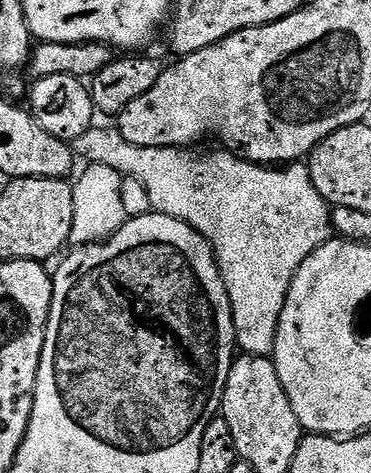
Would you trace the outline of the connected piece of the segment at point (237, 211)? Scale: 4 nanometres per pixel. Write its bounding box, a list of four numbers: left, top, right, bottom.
[69,127,333,357]

